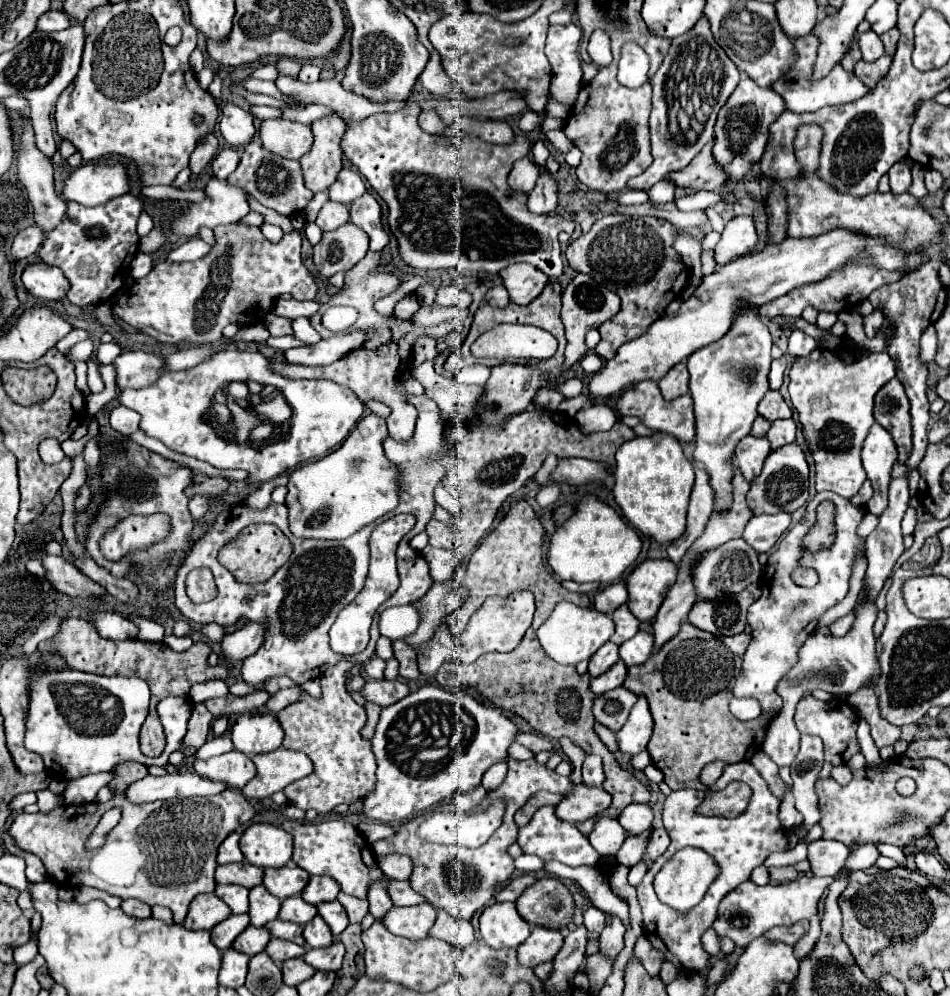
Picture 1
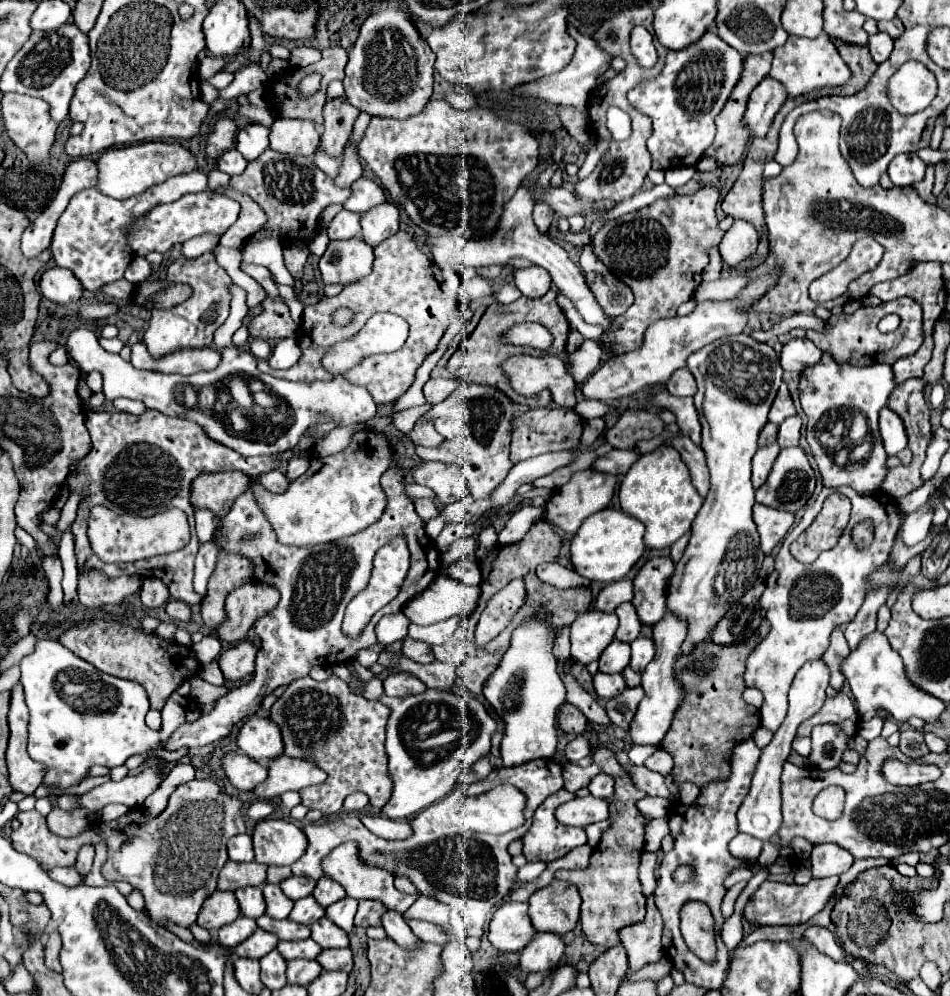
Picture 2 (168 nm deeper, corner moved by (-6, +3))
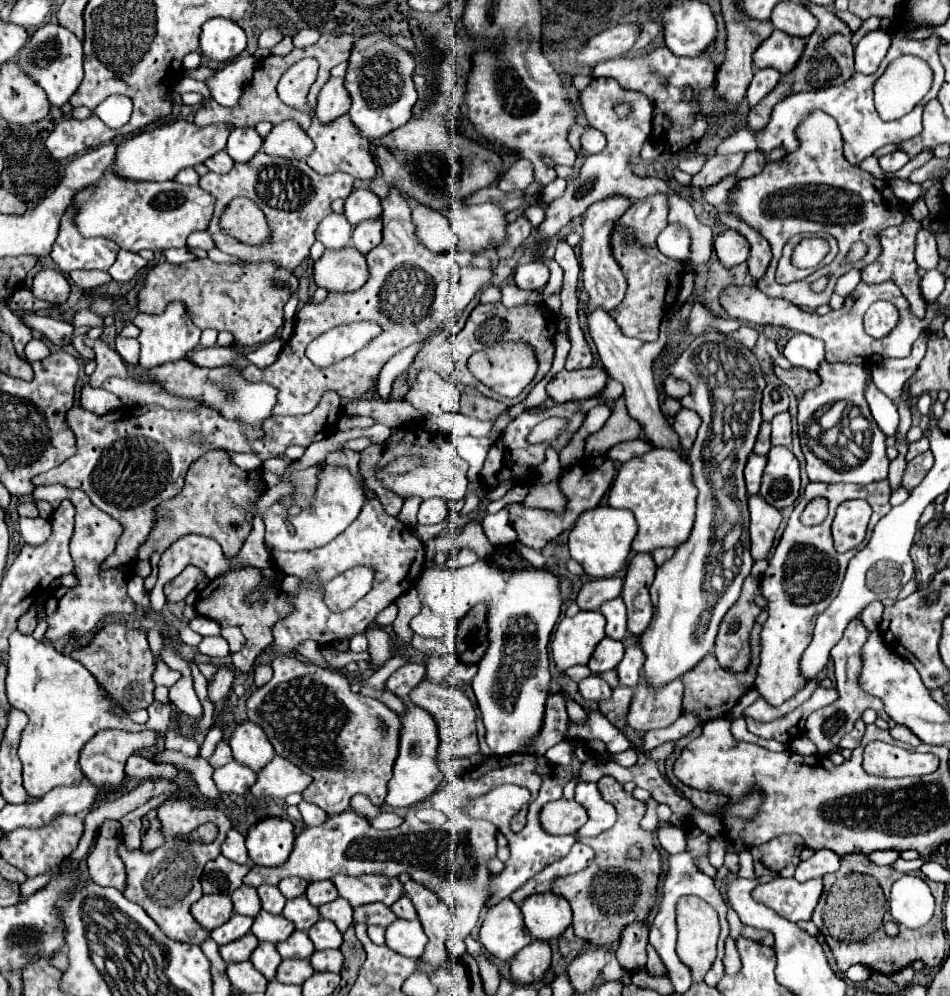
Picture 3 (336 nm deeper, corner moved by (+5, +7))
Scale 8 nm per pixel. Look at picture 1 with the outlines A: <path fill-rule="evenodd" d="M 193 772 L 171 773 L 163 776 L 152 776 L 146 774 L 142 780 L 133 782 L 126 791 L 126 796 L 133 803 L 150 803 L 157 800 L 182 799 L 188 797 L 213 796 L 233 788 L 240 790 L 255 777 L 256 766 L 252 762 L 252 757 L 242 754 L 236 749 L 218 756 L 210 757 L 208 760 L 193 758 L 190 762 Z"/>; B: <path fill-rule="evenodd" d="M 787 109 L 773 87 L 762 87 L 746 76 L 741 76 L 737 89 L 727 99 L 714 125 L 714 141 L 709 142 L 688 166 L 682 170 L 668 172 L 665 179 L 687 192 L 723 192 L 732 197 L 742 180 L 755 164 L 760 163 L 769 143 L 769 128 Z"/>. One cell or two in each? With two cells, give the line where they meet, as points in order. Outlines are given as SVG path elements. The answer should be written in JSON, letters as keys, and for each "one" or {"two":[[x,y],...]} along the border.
{"A":{"two":[[193,772],[210,779],[224,781],[231,787]]},"B":{"two":[[714,141],[711,146],[712,158],[725,176],[722,190]]}}

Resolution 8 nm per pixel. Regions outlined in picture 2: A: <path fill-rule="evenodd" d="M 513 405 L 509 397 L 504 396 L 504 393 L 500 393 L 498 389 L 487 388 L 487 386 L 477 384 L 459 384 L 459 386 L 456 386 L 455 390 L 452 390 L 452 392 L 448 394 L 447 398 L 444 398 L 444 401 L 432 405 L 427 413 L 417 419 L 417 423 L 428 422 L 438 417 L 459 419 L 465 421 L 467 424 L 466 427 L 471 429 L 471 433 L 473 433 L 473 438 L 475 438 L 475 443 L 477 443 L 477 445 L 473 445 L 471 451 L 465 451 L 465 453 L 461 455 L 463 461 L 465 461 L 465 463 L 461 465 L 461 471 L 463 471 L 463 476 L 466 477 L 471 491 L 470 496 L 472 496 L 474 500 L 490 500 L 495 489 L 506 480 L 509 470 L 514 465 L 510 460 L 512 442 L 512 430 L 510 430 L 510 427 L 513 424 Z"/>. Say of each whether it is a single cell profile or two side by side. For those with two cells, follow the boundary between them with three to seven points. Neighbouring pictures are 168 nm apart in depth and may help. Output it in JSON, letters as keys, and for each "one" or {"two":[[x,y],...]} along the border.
{"A":"one"}

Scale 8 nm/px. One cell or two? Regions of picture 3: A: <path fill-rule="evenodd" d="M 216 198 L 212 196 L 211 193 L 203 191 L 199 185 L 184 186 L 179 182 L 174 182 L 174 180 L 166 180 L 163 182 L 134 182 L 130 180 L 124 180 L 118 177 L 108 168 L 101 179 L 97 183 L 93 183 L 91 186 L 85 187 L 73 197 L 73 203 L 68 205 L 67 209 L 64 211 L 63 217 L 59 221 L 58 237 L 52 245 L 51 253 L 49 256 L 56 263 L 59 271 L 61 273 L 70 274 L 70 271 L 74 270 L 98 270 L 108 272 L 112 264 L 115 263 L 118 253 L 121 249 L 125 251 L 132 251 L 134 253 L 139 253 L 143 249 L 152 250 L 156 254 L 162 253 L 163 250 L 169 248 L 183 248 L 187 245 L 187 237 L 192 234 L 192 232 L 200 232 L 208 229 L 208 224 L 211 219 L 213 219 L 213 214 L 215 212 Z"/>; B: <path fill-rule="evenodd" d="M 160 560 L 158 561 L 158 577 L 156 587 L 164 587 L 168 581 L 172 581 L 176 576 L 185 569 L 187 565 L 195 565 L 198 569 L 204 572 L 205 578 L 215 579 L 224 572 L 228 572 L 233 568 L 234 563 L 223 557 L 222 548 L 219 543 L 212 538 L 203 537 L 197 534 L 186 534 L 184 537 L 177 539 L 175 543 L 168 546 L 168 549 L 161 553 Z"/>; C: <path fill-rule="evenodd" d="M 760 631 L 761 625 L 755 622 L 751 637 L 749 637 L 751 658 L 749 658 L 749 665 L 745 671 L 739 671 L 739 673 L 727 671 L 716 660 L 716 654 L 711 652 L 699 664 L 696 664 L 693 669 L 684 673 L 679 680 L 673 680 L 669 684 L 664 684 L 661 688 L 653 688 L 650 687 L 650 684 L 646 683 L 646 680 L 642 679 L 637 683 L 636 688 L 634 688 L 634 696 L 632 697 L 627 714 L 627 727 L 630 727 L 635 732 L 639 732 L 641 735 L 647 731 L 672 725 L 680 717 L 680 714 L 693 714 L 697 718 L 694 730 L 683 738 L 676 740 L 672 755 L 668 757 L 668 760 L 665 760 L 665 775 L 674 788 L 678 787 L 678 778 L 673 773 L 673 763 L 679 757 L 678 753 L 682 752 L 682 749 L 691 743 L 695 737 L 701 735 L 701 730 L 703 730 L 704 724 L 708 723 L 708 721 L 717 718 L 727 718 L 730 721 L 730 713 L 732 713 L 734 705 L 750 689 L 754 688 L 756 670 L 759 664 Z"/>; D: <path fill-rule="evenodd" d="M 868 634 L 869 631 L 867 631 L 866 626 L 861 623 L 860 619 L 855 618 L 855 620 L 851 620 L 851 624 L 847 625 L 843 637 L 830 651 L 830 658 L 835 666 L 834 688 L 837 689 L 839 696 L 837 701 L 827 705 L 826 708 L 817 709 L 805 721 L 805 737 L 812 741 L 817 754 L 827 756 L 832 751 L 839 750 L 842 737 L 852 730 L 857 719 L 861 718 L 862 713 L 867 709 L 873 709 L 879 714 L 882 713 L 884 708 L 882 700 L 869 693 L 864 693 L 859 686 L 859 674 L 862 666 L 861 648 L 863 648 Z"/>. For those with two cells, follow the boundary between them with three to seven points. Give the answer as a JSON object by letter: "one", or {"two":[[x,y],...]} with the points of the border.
{"A":{"two":[[74,201],[74,220],[79,233],[85,237],[105,237],[113,240],[121,248]]},"B":"one","C":{"two":[[679,679],[683,686],[681,702],[681,711],[683,713]]},"D":"one"}

